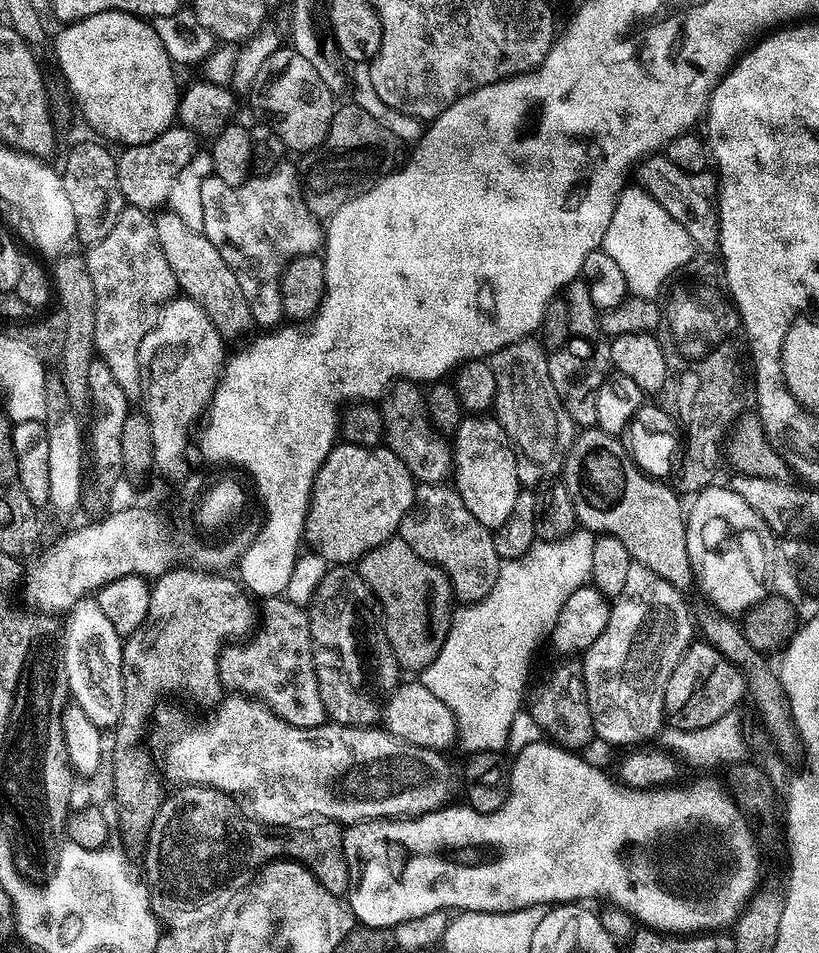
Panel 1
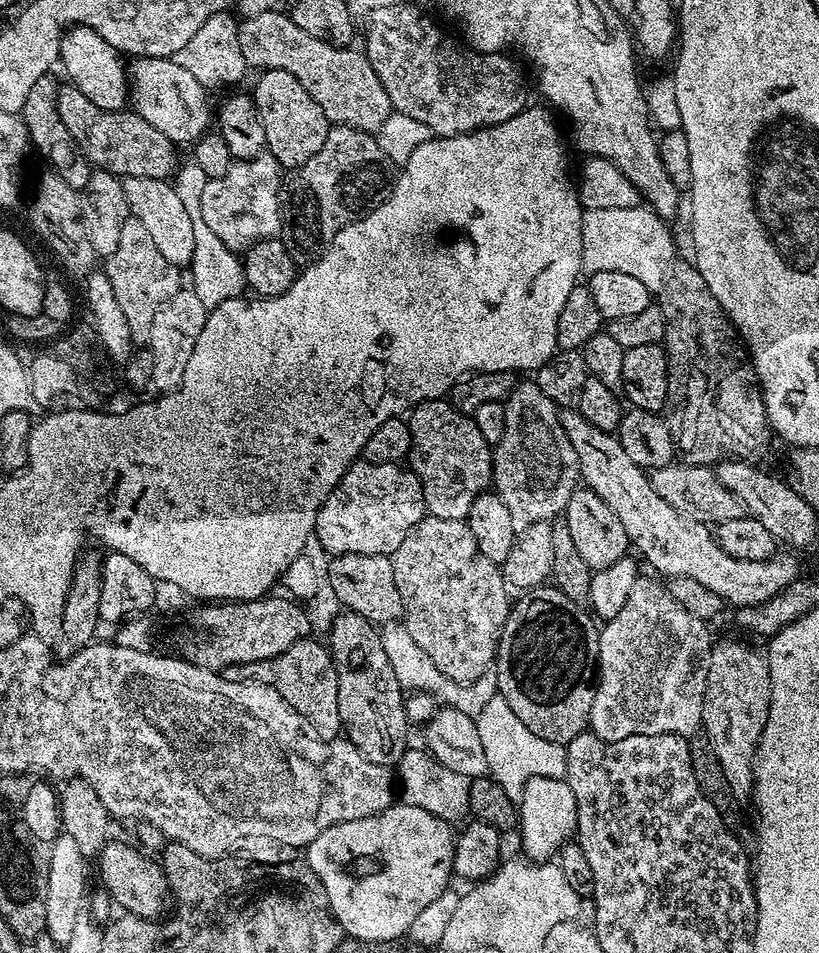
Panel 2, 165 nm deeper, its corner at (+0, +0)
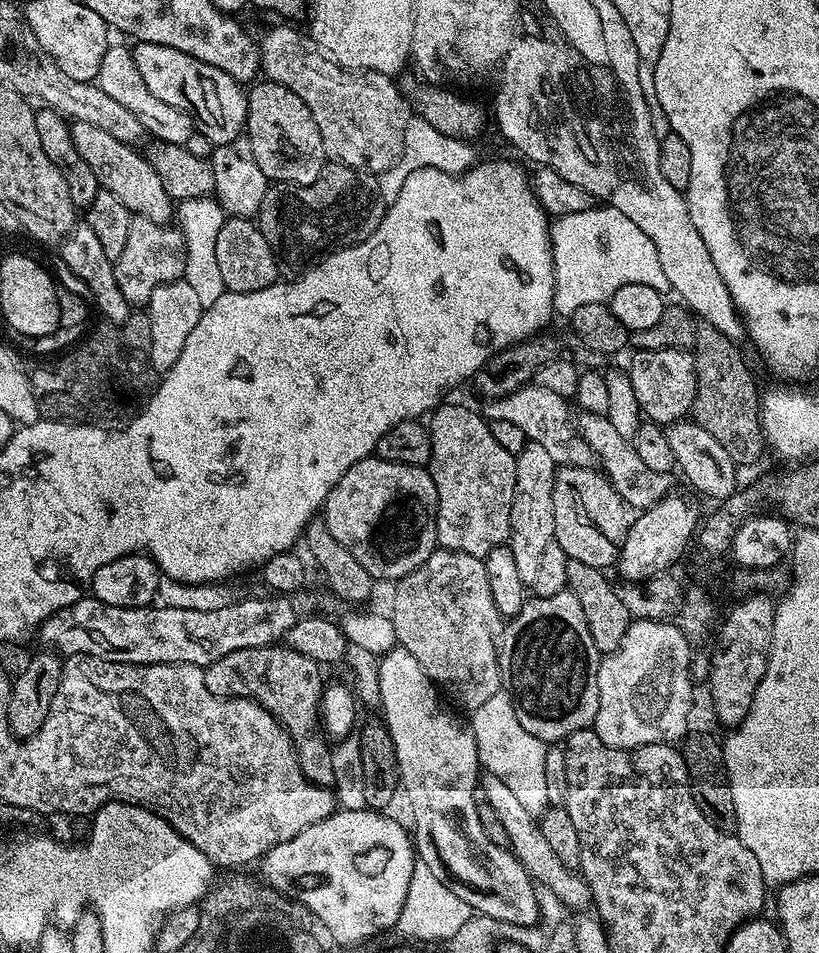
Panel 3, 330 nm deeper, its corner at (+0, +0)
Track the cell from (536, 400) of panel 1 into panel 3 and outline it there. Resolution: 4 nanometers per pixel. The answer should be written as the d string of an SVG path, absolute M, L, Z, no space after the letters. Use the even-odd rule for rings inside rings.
M529 443L516 456L516 485L514 502L510 510L510 530L506 547L514 554L514 563L521 575L527 593L536 593L536 578L540 573L540 560L546 546L556 539L554 534L554 486L558 465L550 458L545 447Z

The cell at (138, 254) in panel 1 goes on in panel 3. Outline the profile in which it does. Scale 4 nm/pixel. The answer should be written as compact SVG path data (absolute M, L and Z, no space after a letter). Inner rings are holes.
M133 216L130 222L130 234L126 237L126 246L122 258L114 261L114 278L118 278L118 287L133 306L147 305L150 294L163 284L181 279L186 262L186 242L179 227L171 223L150 222L150 218Z

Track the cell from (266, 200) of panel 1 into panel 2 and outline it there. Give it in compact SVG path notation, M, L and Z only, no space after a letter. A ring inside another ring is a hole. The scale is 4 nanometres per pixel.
M267 150L249 160L233 160L221 176L206 182L202 190L202 222L210 226L222 246L243 254L254 242L271 240L279 233L281 183L280 164Z

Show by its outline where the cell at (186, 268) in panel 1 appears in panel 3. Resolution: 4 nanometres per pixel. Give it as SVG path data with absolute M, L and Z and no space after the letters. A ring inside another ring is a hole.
M75 122L71 125L74 146L78 154L94 170L101 188L110 190L124 205L132 211L133 216L150 218L150 222L169 223L174 216L174 202L170 194L162 186L162 178L154 166L150 166L147 155L136 153L131 144L118 142L118 138L110 138L106 130L98 130L98 126L90 126L86 122Z

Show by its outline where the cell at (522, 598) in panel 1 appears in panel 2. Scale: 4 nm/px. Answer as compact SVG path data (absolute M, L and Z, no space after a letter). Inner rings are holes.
M392 621L381 627L380 630L380 650L383 659L390 662L394 669L394 674L401 688L408 692L424 692L437 700L437 703L458 710L462 710L470 717L476 717L482 712L490 698L497 695L496 679L493 675L485 674L480 676L472 683L456 683L453 679L446 677L440 670L434 666L425 653L418 646L418 642L410 637L410 632L406 630L401 621Z

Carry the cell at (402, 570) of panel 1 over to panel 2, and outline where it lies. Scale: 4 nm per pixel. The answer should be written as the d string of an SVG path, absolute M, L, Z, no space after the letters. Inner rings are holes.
M342 554L333 556L326 564L326 584L344 603L349 612L357 612L362 618L376 626L383 626L392 621L399 621L404 614L402 598L398 586L394 586L394 566L391 556L382 554Z

